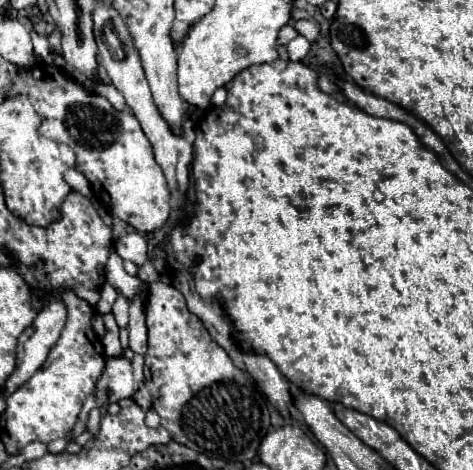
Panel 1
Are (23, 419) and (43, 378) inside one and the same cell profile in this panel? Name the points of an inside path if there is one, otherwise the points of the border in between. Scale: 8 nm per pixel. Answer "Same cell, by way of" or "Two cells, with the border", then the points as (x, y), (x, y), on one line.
Same cell, by way of (34, 404), (47, 387)

